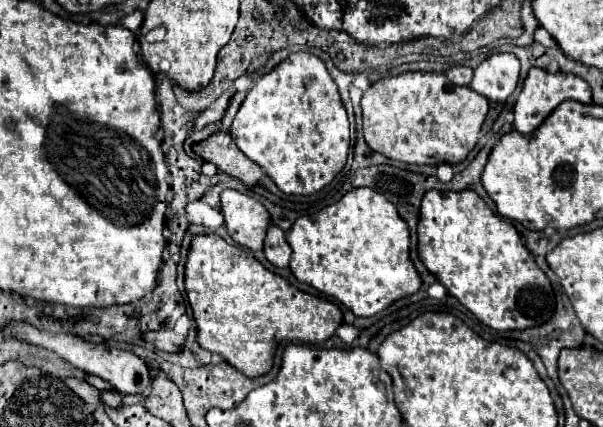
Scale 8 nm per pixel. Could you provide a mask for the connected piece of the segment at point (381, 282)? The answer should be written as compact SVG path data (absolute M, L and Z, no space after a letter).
M354 188L354 190L350 190L348 194L344 194L342 200L338 200L338 202L332 204L332 206L326 206L326 208L320 210L318 214L298 218L298 220L292 224L292 228L286 232L286 236L288 236L288 244L292 246L290 270L292 270L292 274L296 276L296 280L314 286L318 292L322 292L322 294L326 294L326 296L330 296L330 298L336 298L340 304L344 304L348 310L352 310L354 316L374 316L376 312L380 312L382 308L386 308L386 306L392 304L394 300L398 300L398 298L402 298L402 296L408 296L408 294L414 294L414 292L420 288L420 284L422 284L422 282L420 282L420 276L418 276L418 272L416 272L416 268L414 268L414 264L410 262L410 232L408 232L406 222L398 216L396 206L390 204L384 196L380 196L380 194L374 192L372 188Z

